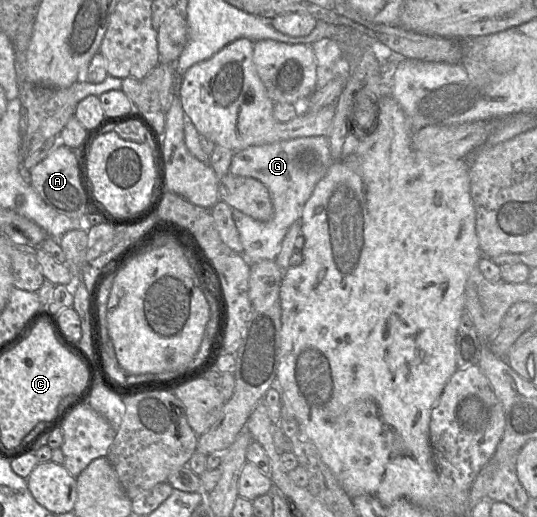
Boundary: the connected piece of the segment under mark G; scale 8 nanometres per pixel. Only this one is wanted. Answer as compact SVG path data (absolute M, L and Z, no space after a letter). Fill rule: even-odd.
M326 136L300 137L272 144L251 146L234 152L229 173L260 181L268 189L273 204L273 215L265 222L257 221L232 208L232 217L243 246L243 255L249 262L275 260L289 228L293 223L300 221L305 203L331 164L330 144Z

